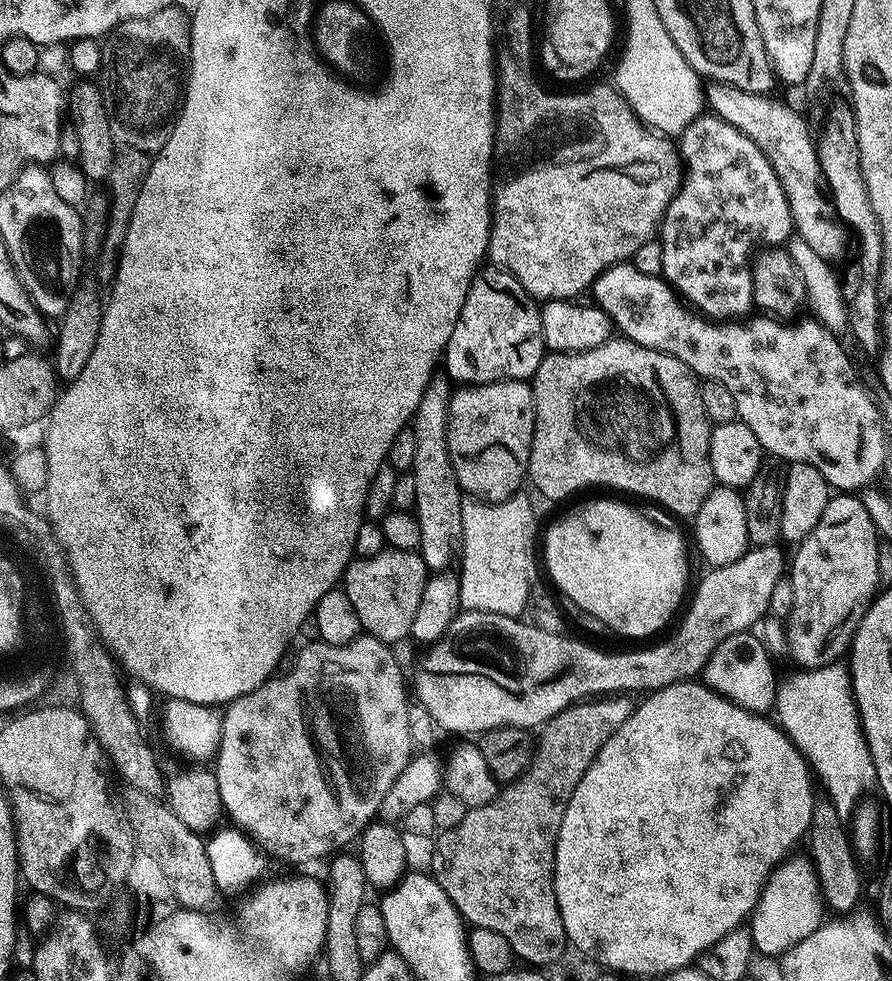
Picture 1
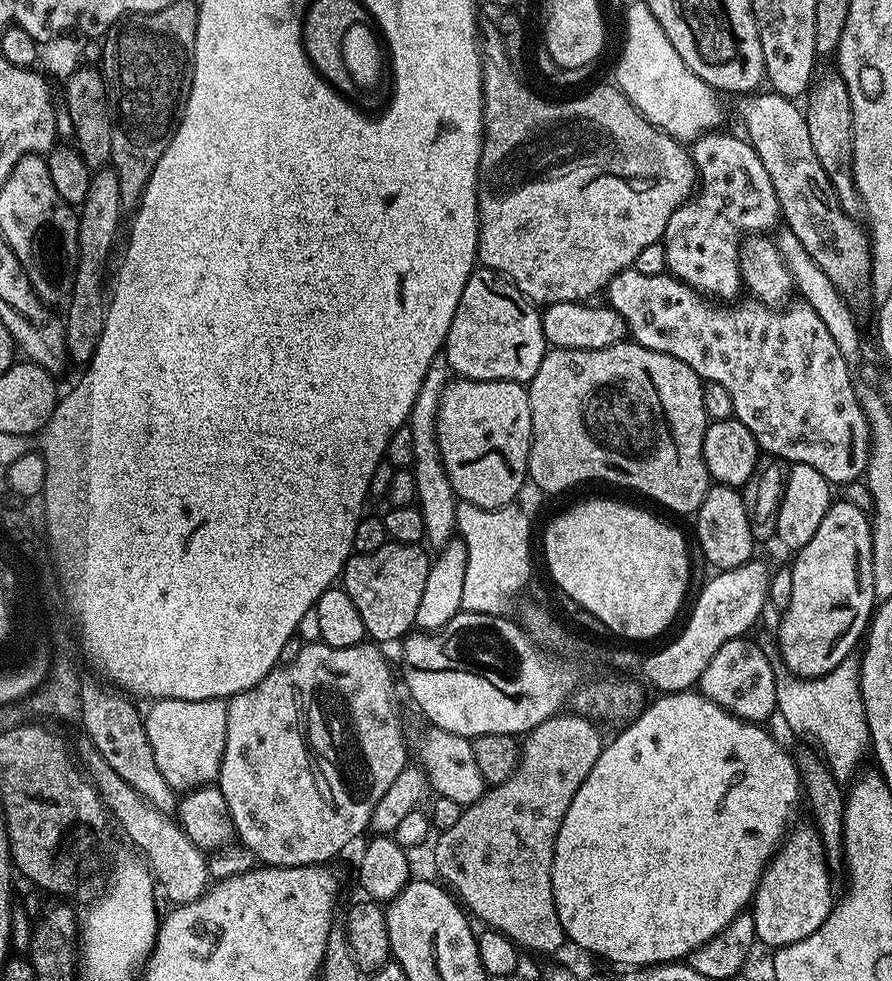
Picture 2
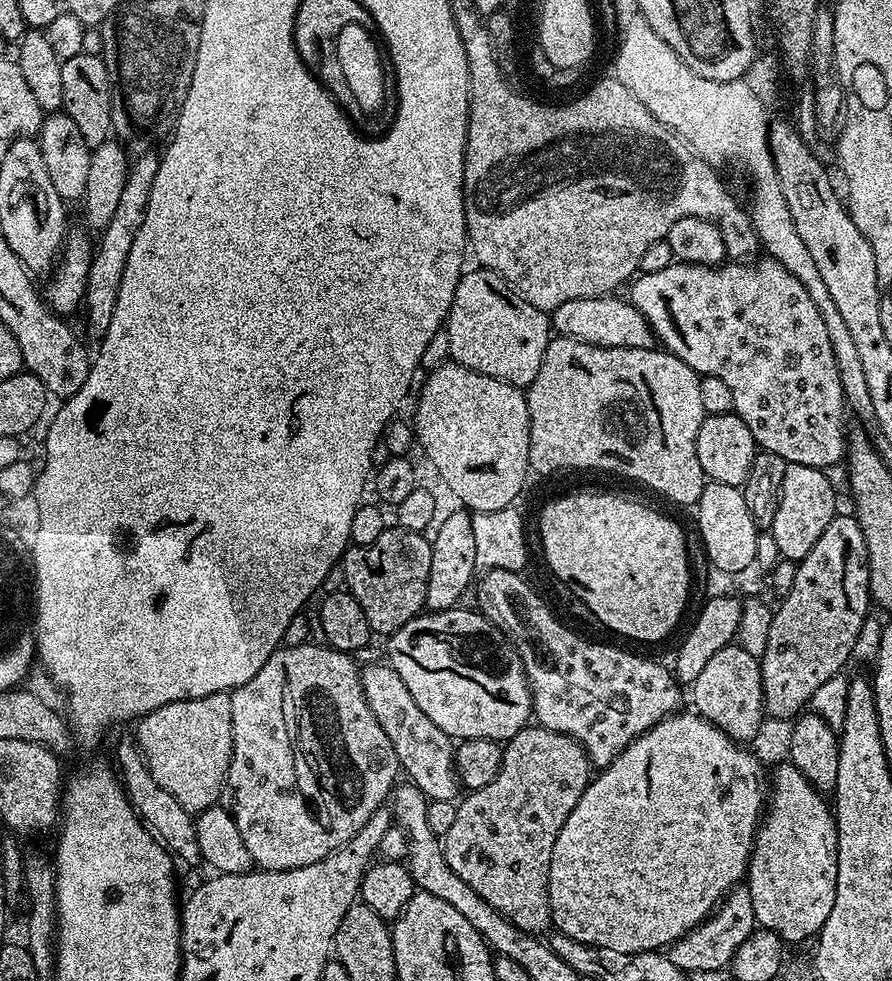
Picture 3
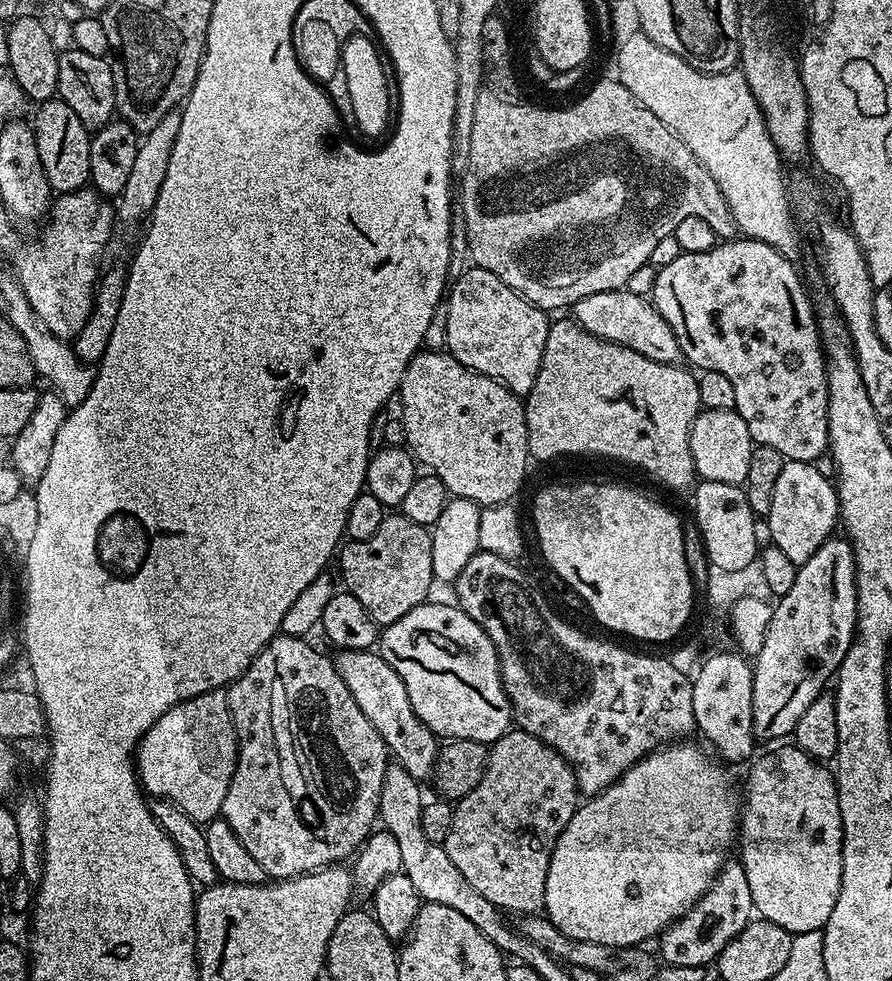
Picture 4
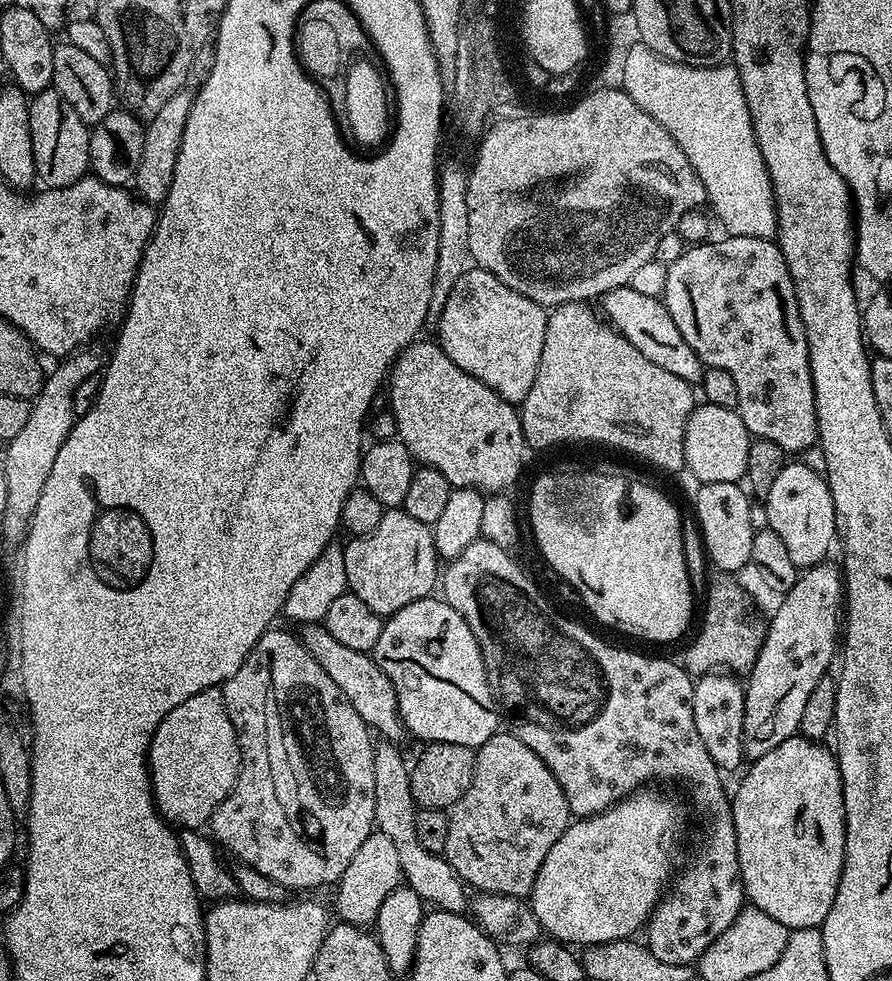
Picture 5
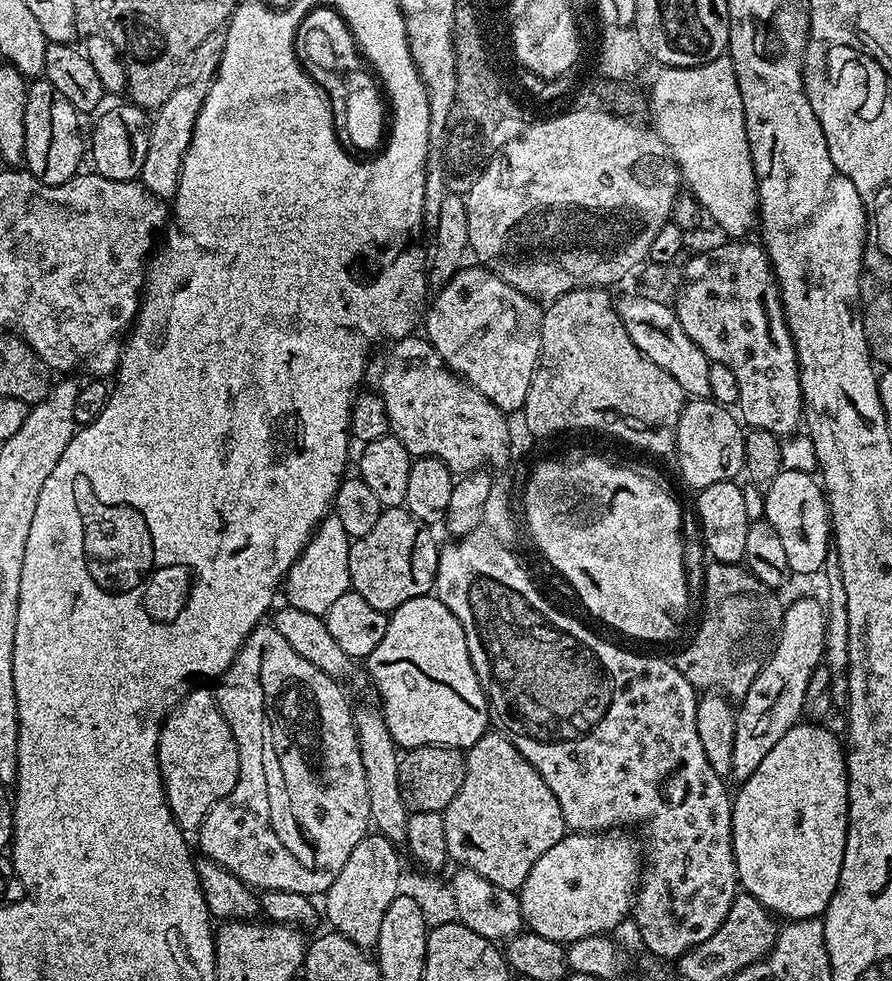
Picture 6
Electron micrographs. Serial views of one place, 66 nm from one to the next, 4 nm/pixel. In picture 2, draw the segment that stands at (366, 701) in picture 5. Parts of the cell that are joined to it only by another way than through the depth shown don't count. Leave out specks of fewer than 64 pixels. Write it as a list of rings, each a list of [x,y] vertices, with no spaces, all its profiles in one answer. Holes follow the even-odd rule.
[[[429,725],[426,731],[416,734],[409,739],[409,751],[425,775],[427,787],[436,796],[450,798],[458,802],[462,808],[481,799],[486,791],[484,779],[478,771],[474,760],[471,741],[452,731],[442,730],[436,725]]]

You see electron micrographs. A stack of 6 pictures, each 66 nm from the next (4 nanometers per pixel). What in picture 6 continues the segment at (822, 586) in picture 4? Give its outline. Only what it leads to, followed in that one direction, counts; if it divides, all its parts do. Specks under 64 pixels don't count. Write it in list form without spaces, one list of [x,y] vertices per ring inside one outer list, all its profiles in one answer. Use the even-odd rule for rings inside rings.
[[[796,600],[784,609],[780,632],[767,662],[762,666],[754,686],[746,690],[744,699],[736,708],[734,726],[734,764],[731,779],[743,782],[762,766],[762,758],[774,750],[782,734],[797,724],[802,716],[802,698],[806,695],[806,682],[810,674],[821,667],[826,642],[825,605],[816,600]]]

